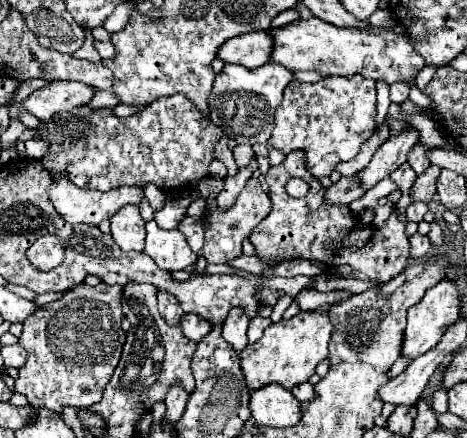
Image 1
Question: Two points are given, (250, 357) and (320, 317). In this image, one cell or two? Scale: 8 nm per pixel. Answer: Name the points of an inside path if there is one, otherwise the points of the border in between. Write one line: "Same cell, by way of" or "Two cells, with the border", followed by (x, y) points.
Same cell, by way of (314, 319)

